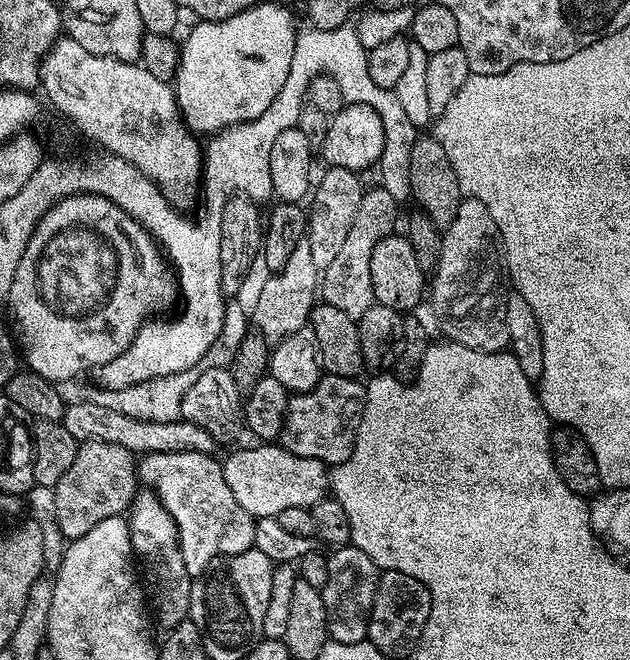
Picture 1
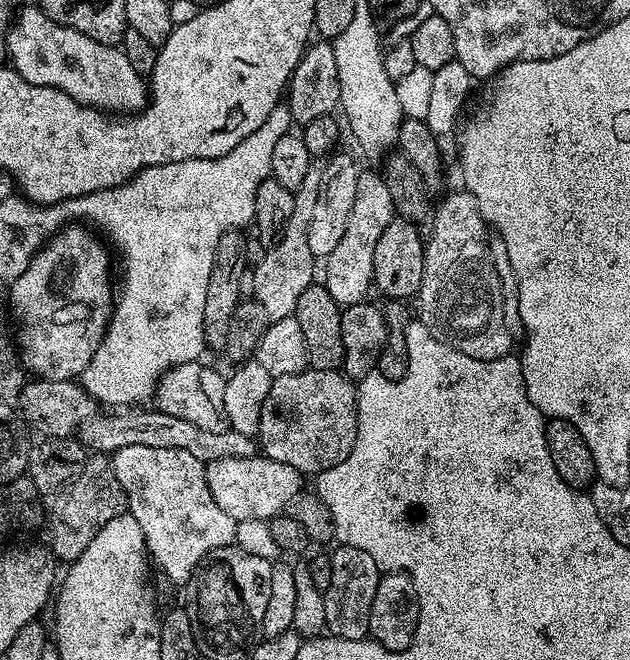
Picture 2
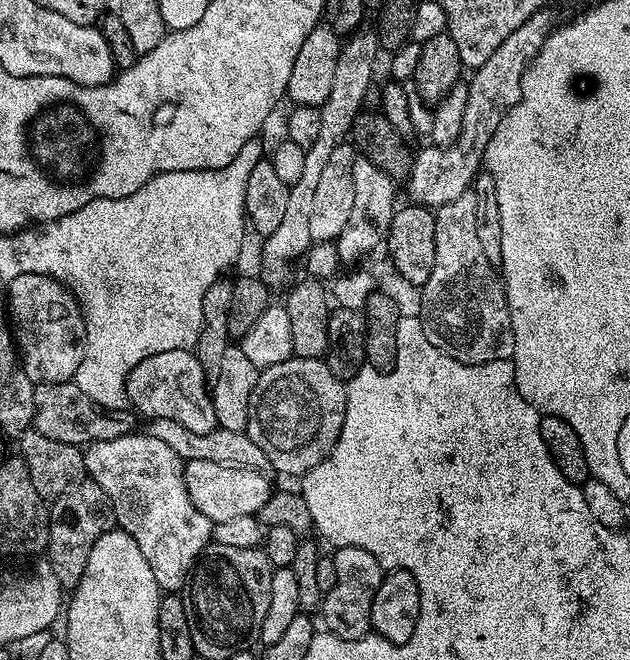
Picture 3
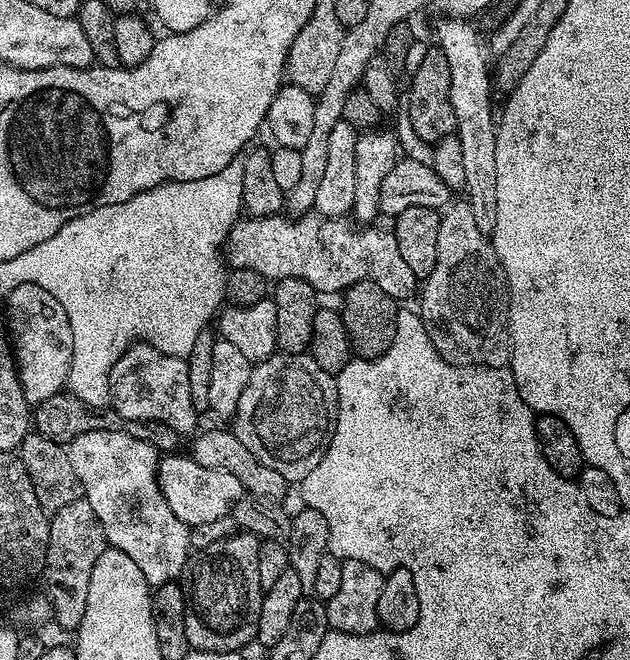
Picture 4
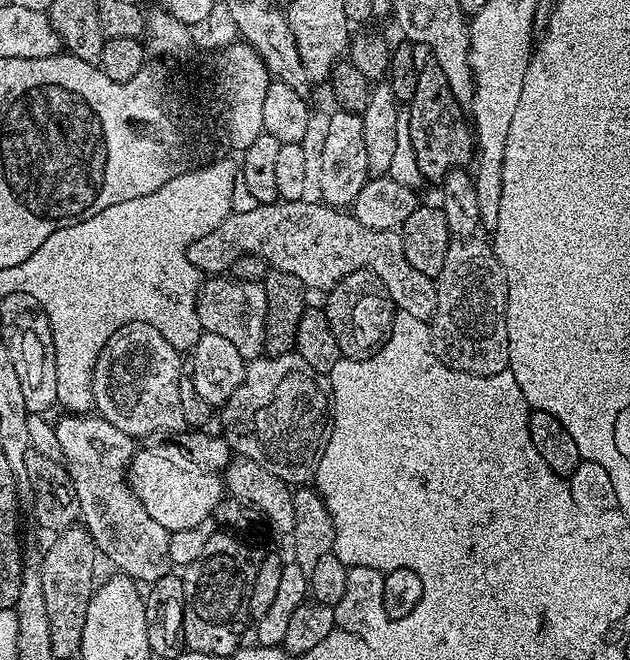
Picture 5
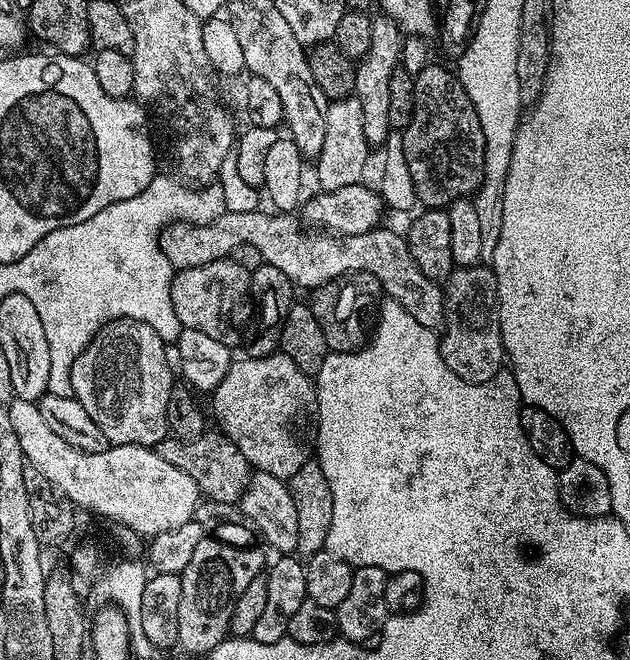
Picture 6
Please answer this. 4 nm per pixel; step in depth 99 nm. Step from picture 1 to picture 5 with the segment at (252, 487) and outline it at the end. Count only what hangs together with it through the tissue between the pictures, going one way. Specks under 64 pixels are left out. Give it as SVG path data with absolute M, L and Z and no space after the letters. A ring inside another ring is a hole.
M137 451L128 465L127 482L132 493L142 502L146 514L158 522L167 532L187 530L212 515L218 502L226 496L226 489L219 475L199 472L197 468L188 468L184 464L177 466L162 458L157 452Z

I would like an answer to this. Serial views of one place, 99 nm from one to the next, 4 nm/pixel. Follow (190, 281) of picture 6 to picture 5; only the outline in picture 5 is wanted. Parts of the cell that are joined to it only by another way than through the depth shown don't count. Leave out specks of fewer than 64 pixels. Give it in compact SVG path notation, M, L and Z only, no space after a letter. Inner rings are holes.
M216 274L201 283L196 294L196 313L201 329L228 339L245 362L259 360L264 355L264 331L266 330L266 290L255 280L237 280L224 274Z

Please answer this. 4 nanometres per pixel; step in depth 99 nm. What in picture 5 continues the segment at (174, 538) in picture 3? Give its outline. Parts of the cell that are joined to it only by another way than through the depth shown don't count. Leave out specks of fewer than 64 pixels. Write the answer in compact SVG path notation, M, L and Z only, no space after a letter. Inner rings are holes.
M64 414L60 421L55 421L58 446L67 452L71 460L72 475L75 476L76 488L79 489L80 500L83 501L84 516L87 516L88 525L91 525L96 540L110 557L113 569L119 570L125 576L131 576L137 582L151 582L169 571L168 540L170 533L142 506L142 502L132 493L127 482L128 465L132 463L134 455L133 437L128 436L118 426L110 426L98 414Z

